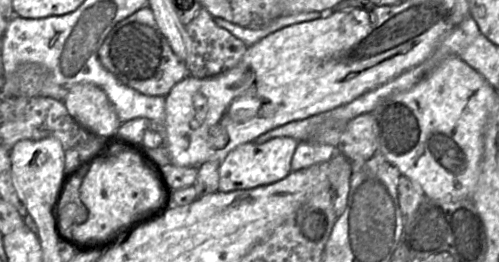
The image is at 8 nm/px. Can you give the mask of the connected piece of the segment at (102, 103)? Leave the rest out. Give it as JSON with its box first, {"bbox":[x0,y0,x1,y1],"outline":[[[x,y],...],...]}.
{"bbox":[63,83,121,137],"outline":[[[91,83],[76,84],[63,102],[68,113],[89,132],[102,137],[118,135],[121,121],[100,87]]]}

